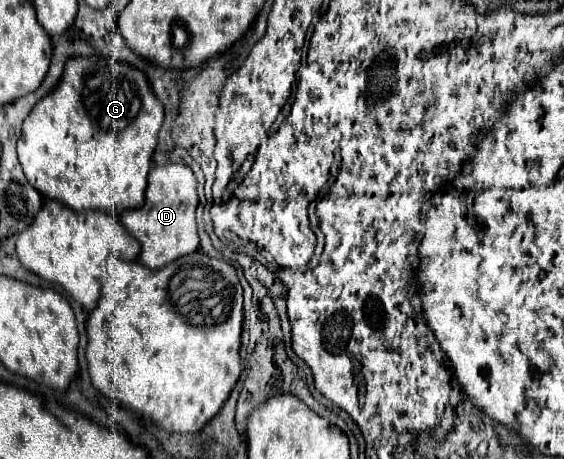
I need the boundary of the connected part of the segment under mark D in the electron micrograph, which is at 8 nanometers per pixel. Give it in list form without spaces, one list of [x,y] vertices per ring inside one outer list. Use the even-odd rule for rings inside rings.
[[[166,163],[154,165],[148,173],[146,187],[146,203],[140,209],[128,209],[120,215],[122,225],[134,235],[140,245],[140,261],[150,269],[162,269],[170,261],[184,257],[198,249],[198,233],[196,233],[196,177],[188,165],[182,163]]]

